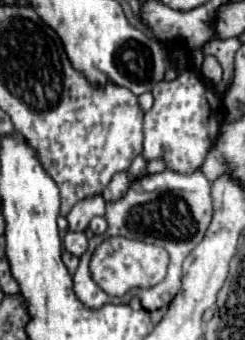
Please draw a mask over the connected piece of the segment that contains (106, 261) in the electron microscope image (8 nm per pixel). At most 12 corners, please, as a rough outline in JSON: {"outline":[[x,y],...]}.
{"outline":[[115,236],[95,248],[91,278],[109,296],[151,288],[165,248]]}

